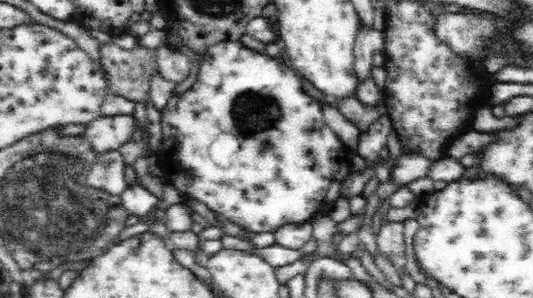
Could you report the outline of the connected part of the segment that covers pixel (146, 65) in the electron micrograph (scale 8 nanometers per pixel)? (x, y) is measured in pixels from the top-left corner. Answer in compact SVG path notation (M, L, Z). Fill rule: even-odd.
M111 42L101 44L100 56L110 94L134 102L149 102L150 78L158 74L156 49L139 46L125 50Z

